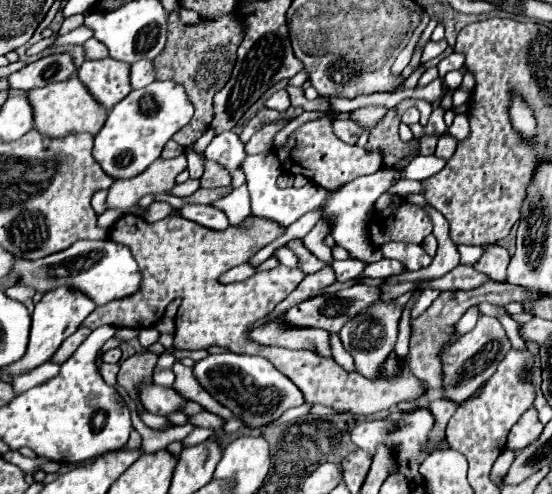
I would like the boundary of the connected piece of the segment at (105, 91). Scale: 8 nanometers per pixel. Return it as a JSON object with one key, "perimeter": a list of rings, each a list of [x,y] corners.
{"perimeter":[[[106,57],[100,61],[84,61],[76,75],[90,95],[110,111],[132,91],[128,85],[128,69],[130,67],[122,61],[112,61],[112,57]]]}

